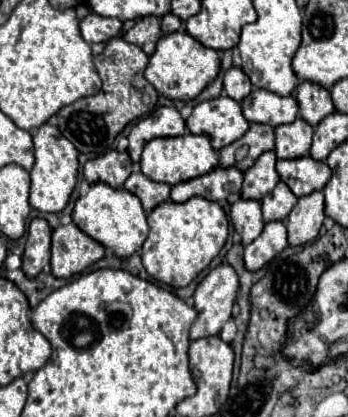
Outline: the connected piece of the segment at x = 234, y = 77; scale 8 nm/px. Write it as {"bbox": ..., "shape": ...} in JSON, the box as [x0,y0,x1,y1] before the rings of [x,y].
{"bbox":[223,67,251,101],"shape":[[[231,67],[223,77],[223,89],[227,91],[227,97],[231,97],[235,101],[241,101],[241,99],[245,99],[245,95],[249,95],[251,81],[243,73],[243,69]]]}

